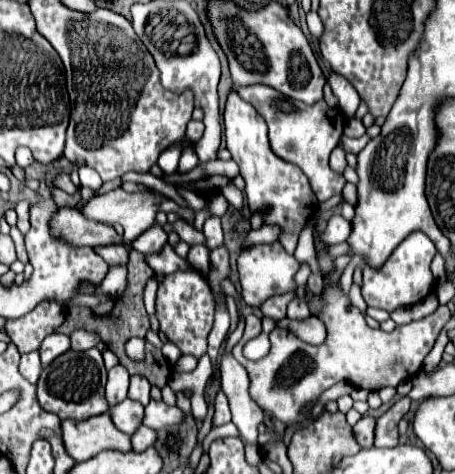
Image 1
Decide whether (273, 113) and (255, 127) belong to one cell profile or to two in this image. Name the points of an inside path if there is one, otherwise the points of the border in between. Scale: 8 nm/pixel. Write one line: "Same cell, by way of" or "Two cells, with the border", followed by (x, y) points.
Two cells, with the border (236, 87), (239, 96), (244, 101), (250, 102), (254, 109), (265, 119), (268, 126), (268, 139), (271, 150), (279, 158), (295, 164), (295, 166)

